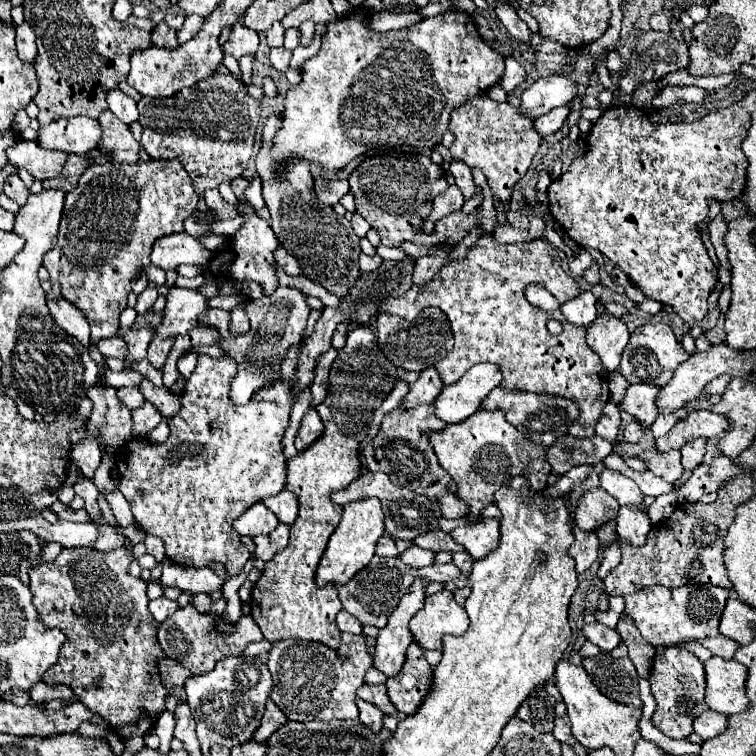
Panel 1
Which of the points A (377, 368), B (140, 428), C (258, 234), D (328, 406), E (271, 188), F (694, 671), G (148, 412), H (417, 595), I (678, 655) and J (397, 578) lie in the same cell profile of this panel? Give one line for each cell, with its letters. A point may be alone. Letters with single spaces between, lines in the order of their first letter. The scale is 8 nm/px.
A D
B G
C
E
F I
H
J

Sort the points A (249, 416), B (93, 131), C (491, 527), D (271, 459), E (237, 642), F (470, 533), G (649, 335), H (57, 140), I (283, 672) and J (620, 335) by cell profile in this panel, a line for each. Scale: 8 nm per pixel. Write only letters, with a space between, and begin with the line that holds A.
A D
B H
C F
E
G
I
J

